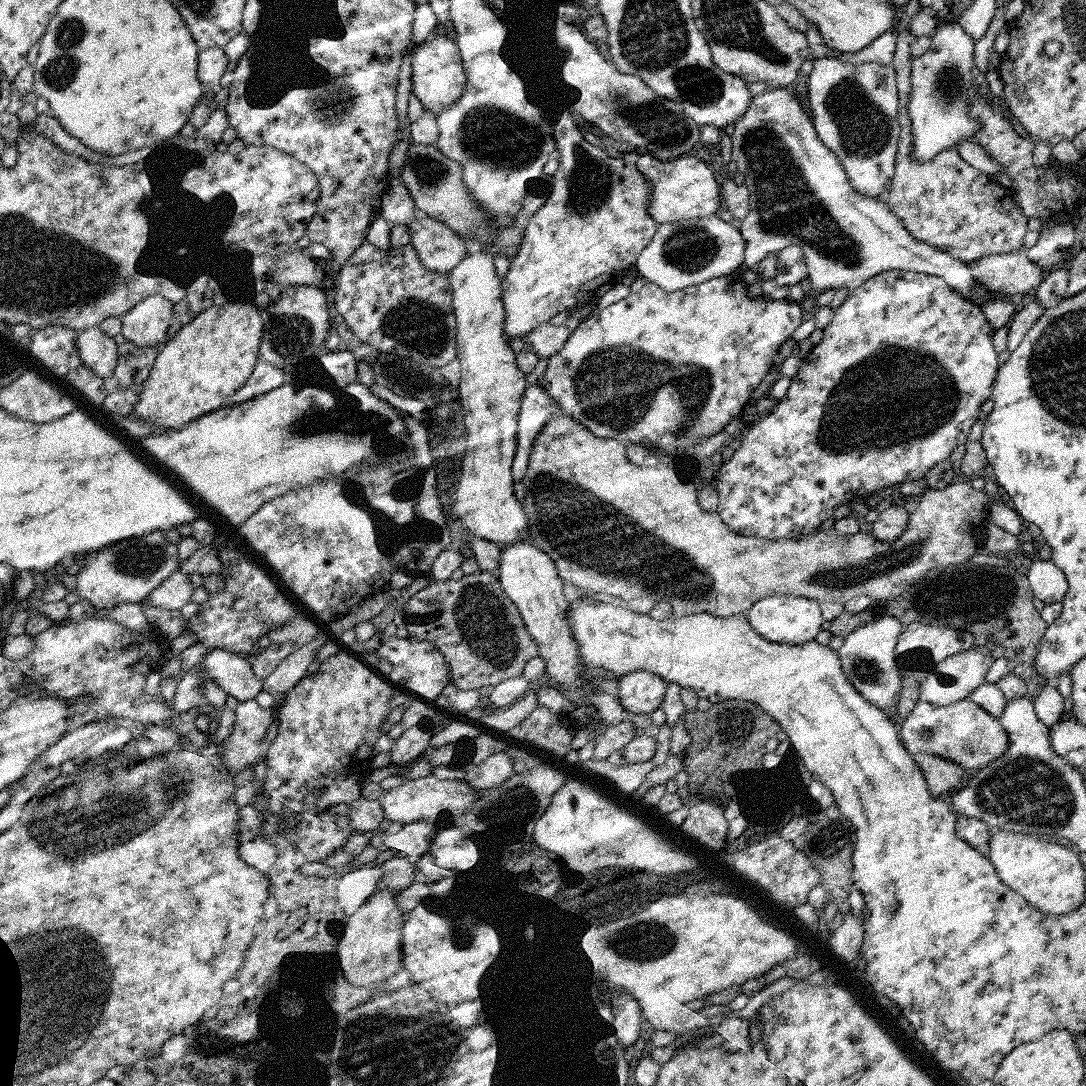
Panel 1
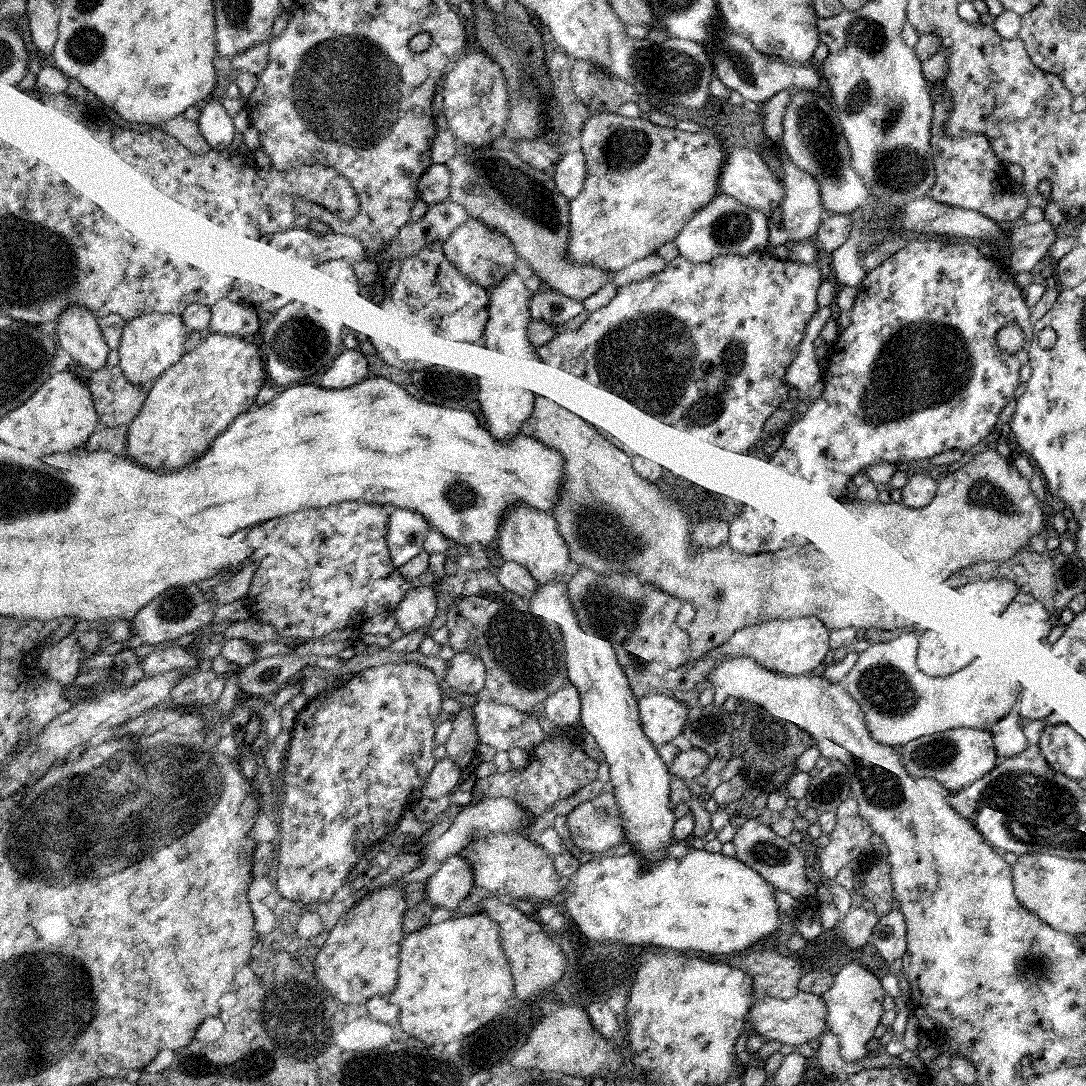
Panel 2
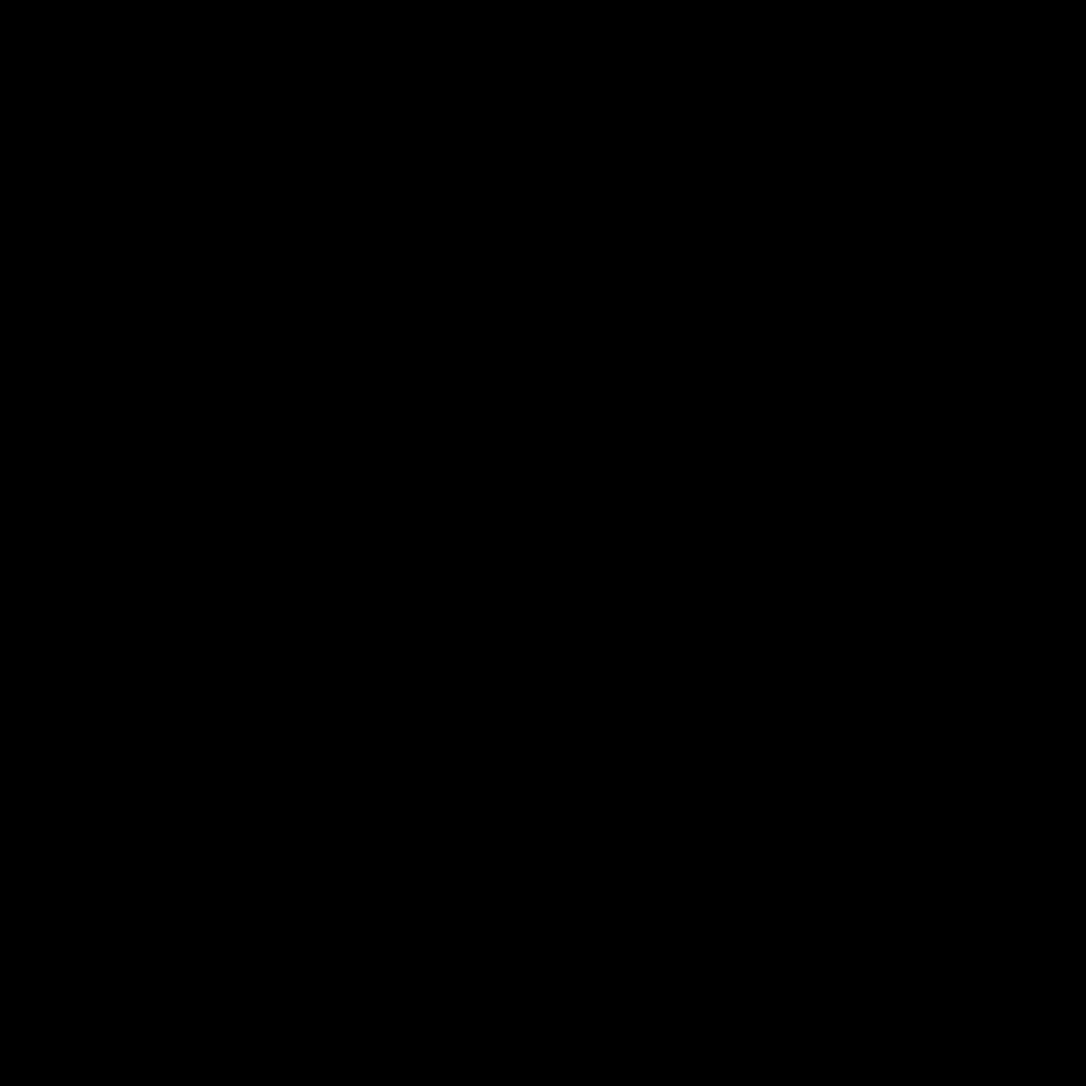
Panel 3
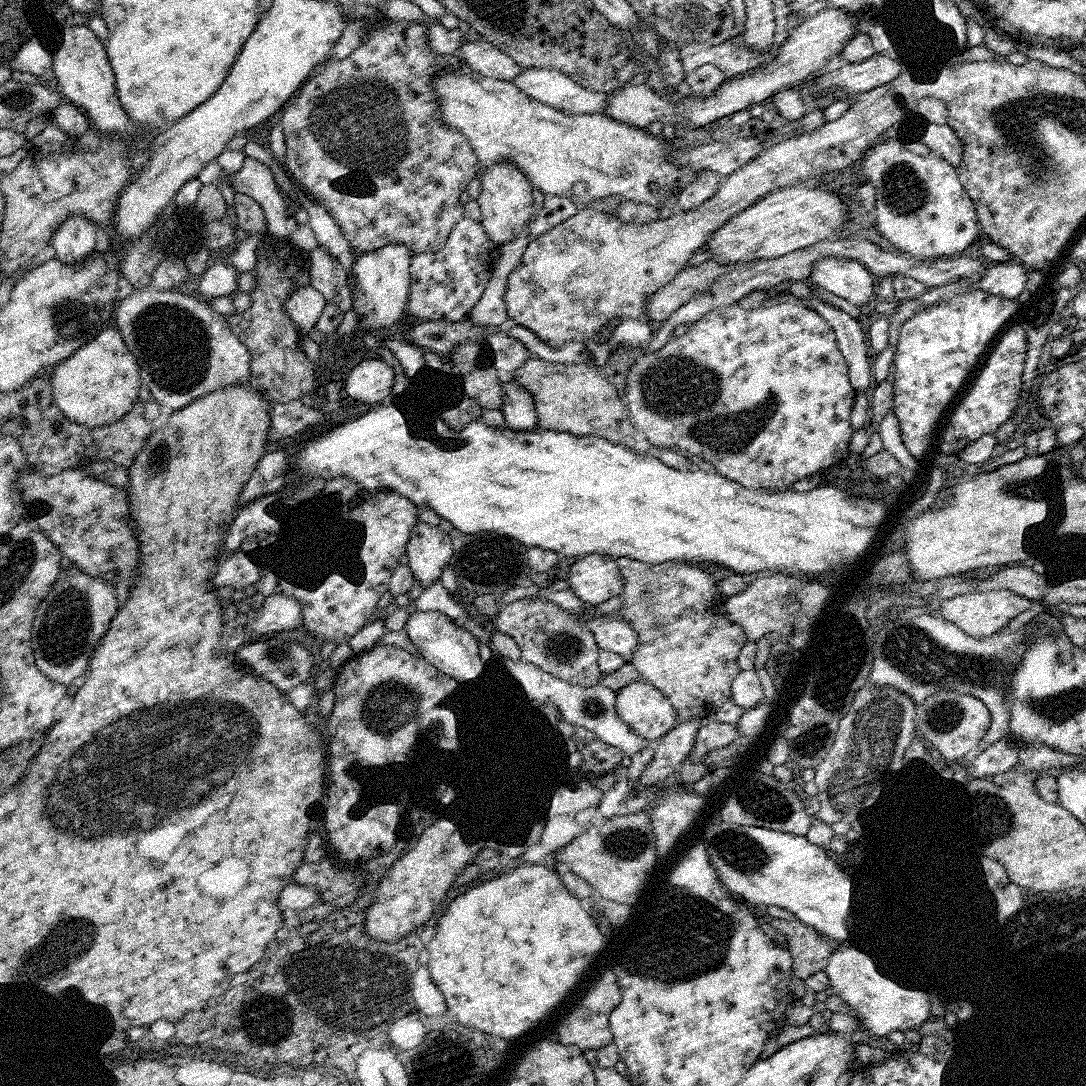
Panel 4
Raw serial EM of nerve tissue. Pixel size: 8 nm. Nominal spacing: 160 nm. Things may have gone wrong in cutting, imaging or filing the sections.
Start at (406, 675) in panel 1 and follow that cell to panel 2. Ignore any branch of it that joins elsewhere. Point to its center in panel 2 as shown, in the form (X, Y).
(467, 673)

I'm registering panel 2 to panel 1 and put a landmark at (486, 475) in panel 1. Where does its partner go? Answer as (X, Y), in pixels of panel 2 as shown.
(493, 476)

